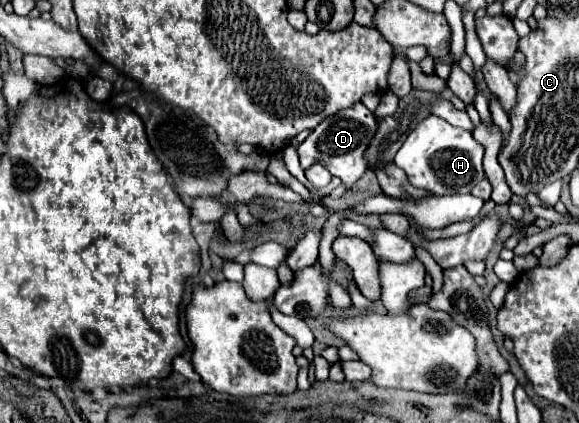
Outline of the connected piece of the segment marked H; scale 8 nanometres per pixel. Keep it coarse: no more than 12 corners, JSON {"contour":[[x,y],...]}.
{"contour":[[429,115],[395,155],[413,187],[471,193],[485,179],[469,131]]}

